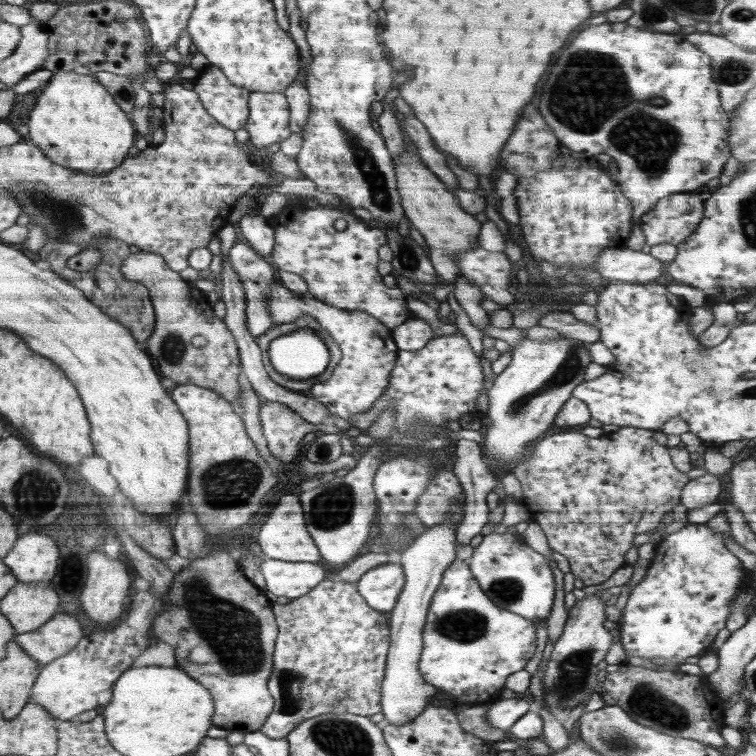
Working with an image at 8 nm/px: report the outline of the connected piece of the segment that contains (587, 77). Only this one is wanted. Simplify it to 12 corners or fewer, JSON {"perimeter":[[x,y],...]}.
{"perimeter":[[625,22],[582,30],[540,114],[605,153],[634,224],[714,184],[731,115],[710,55]]}

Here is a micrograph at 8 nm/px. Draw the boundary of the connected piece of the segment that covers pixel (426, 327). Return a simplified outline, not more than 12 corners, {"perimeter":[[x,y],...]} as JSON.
{"perimeter":[[412,316],[392,332],[399,351],[417,351],[433,338]]}

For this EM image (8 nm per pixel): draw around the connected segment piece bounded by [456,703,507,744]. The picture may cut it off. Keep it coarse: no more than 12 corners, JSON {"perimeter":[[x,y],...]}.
{"perimeter":[[457,704],[462,731],[489,744],[507,740],[487,724],[484,705]]}

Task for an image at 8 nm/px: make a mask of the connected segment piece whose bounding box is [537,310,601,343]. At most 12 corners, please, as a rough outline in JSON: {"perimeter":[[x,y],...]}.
{"perimeter":[[552,311],[538,326],[585,343],[600,340],[598,325],[576,319],[571,311]]}

